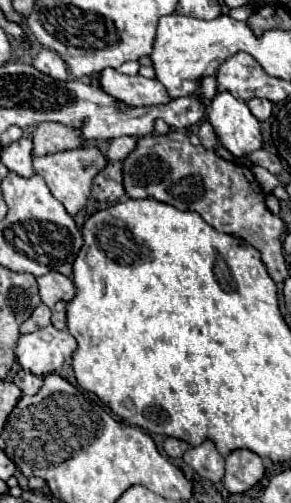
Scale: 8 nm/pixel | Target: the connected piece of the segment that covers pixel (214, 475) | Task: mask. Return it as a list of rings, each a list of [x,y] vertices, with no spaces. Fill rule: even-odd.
[[[206,440],[200,446],[190,448],[182,458],[200,476],[204,476],[212,482],[218,482],[224,476],[224,456],[216,450],[216,444],[212,440]]]

